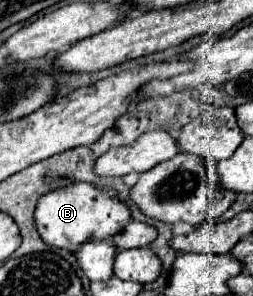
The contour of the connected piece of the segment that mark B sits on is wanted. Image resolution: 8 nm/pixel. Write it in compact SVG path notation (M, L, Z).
M73 182L67 188L41 196L33 212L33 222L41 240L53 248L71 252L77 252L77 248L89 240L103 240L121 232L129 220L131 216L125 204L121 204L117 198L107 198L99 188L85 182Z

